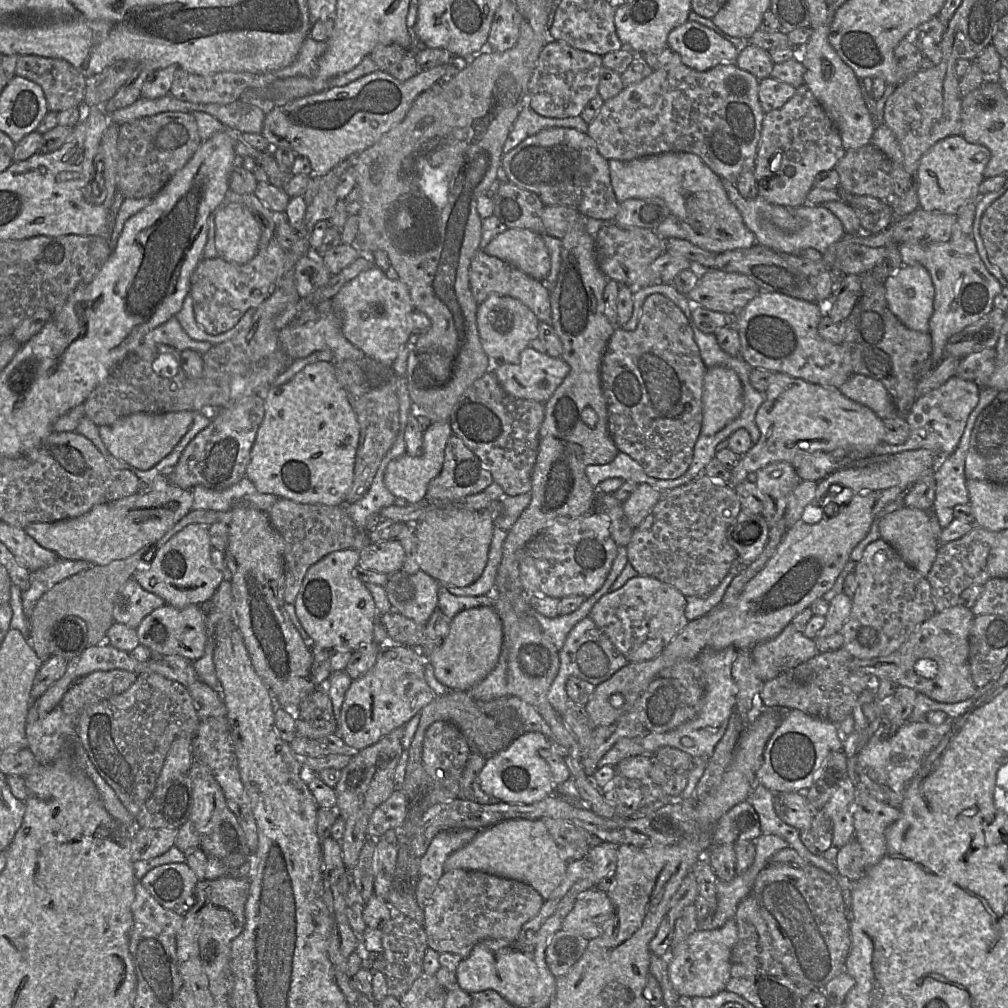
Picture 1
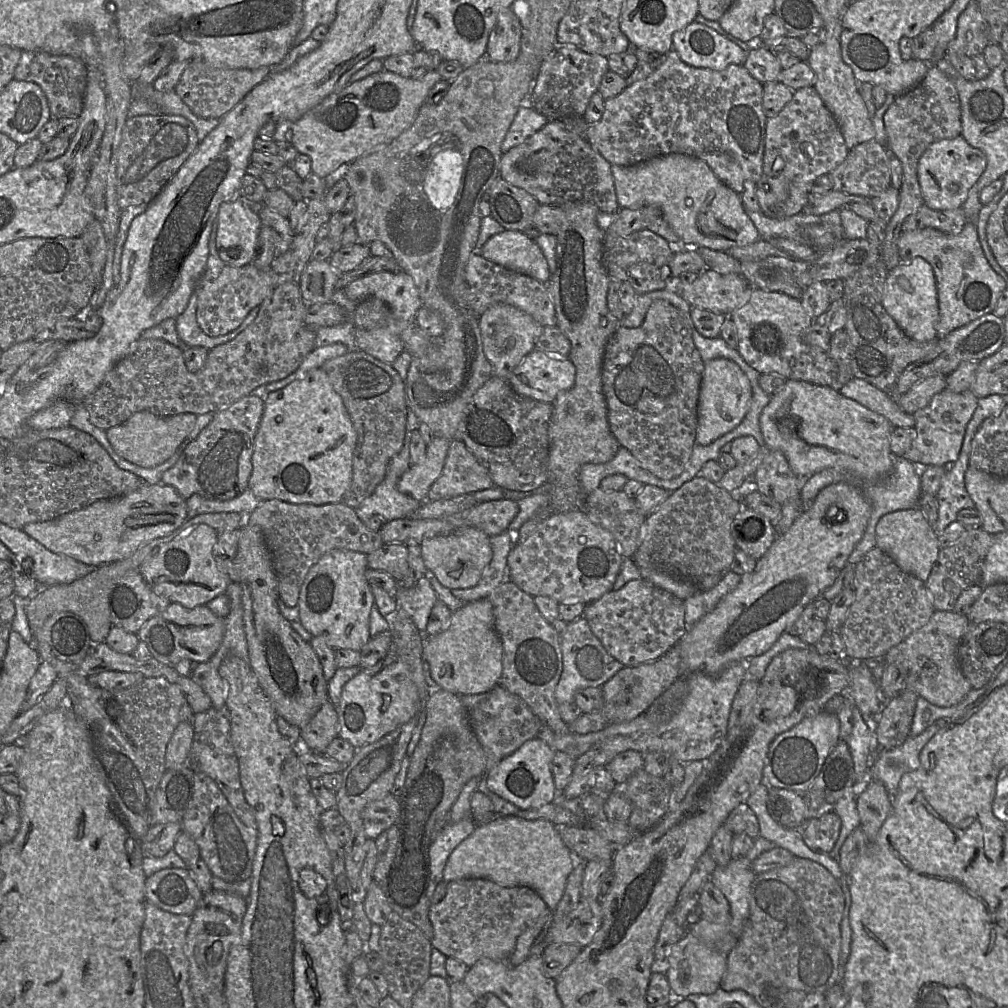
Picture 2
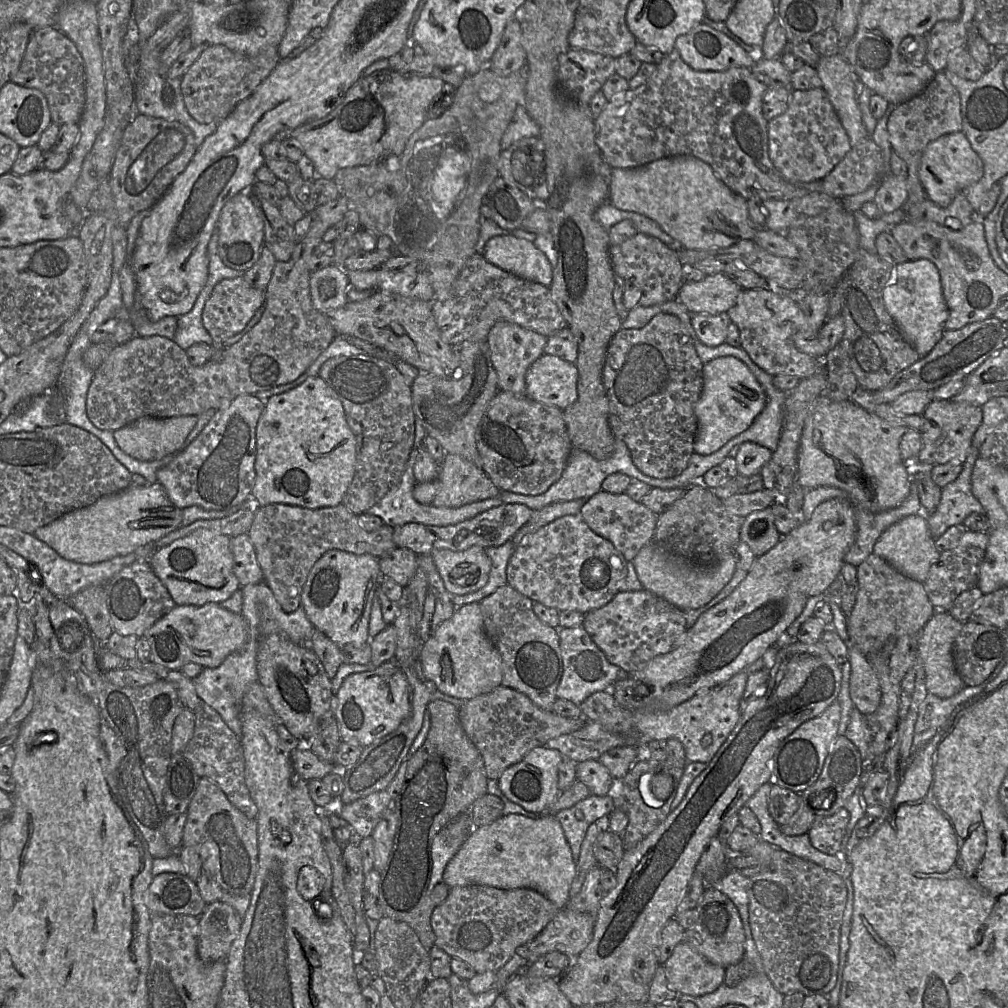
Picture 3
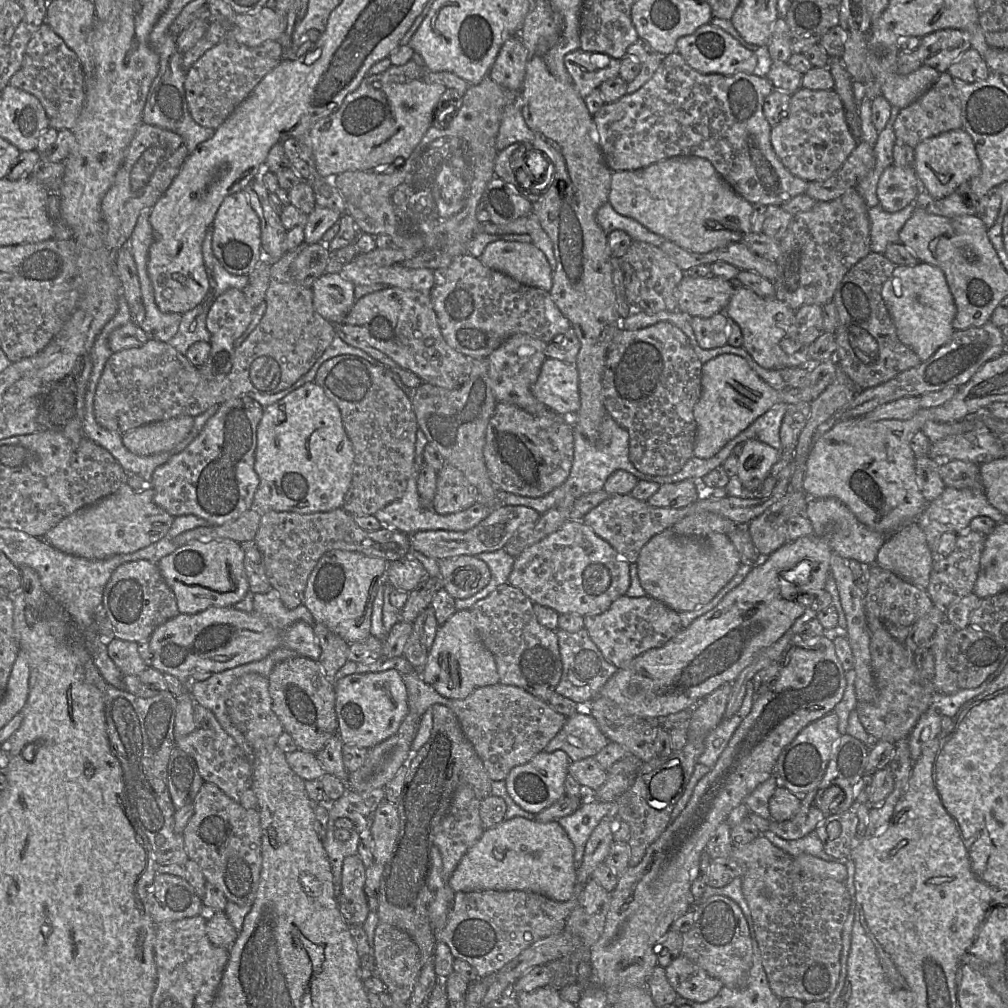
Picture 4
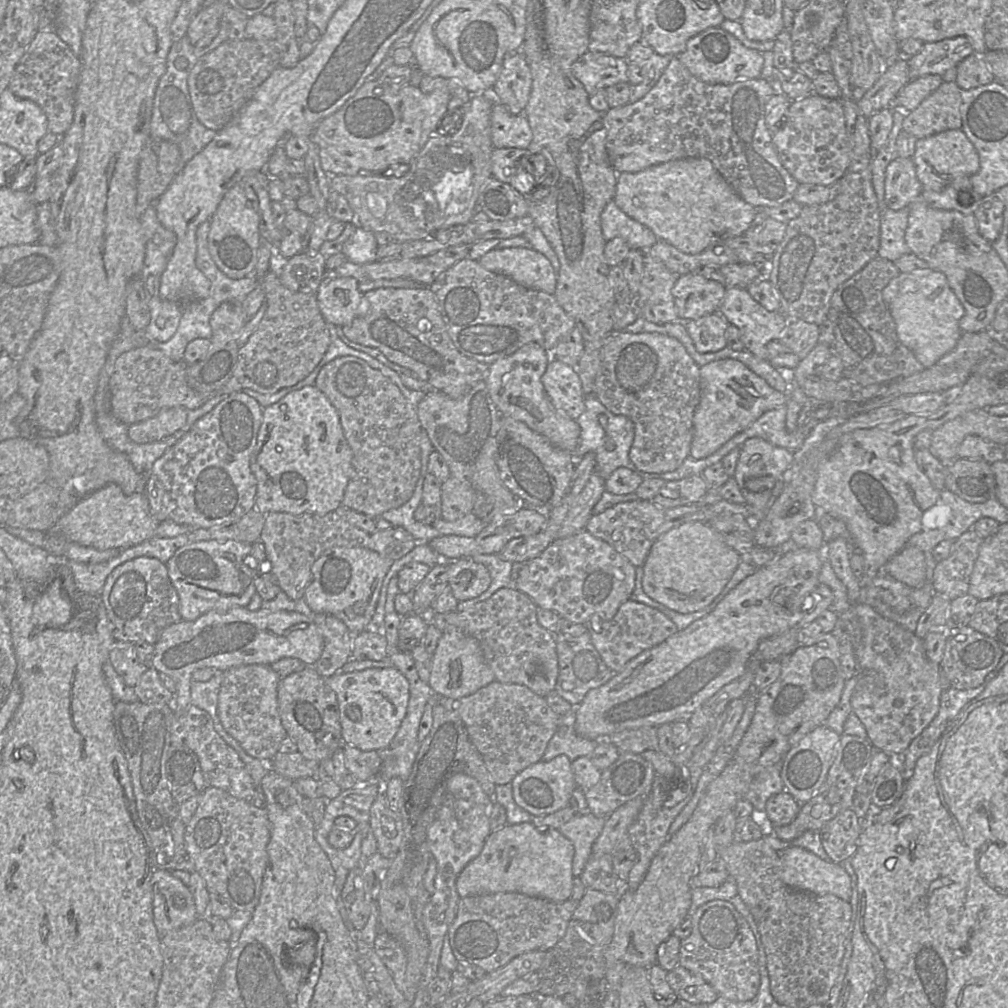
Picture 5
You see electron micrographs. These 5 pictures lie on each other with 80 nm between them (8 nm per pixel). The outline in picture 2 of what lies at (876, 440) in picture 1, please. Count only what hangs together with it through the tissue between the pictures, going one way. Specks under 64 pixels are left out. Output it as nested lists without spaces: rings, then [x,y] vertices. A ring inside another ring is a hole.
[[[788,379],[771,395],[761,412],[759,423],[764,447],[751,460],[725,472],[718,483],[730,493],[737,494],[746,489],[746,481],[754,477],[770,451],[782,452],[793,473],[800,479],[808,479],[825,469],[835,469],[850,473],[854,479],[847,481],[862,486],[881,482],[893,471],[890,436],[894,426],[883,416],[842,396],[831,387]]]

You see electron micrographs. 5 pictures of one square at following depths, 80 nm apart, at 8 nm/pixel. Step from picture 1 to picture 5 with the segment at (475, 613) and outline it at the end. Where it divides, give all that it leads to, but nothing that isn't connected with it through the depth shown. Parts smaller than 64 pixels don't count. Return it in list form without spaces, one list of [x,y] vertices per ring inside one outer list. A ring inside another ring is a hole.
[[[449,626],[438,641],[433,655],[429,685],[439,695],[461,698],[496,681],[495,674],[486,661],[480,644],[455,626]]]

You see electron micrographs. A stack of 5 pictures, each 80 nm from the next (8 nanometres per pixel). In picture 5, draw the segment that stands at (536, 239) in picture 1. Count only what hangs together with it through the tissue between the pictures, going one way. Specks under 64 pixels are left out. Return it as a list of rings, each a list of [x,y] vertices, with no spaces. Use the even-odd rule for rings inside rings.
[[[509,247],[492,249],[479,259],[485,269],[505,275],[517,284],[554,294],[556,273],[550,261],[533,248]]]

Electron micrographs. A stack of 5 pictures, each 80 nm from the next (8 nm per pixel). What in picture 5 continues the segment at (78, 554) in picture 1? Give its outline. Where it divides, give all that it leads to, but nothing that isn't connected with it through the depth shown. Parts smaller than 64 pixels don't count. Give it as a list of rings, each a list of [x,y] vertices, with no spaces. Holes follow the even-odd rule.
[[[109,484],[80,500],[74,508],[61,517],[46,533],[59,533],[73,543],[85,547],[93,547],[98,550],[112,548],[128,549],[155,536],[159,524],[160,521],[151,512],[149,500],[145,492],[137,491],[131,495],[126,495],[119,485]]]

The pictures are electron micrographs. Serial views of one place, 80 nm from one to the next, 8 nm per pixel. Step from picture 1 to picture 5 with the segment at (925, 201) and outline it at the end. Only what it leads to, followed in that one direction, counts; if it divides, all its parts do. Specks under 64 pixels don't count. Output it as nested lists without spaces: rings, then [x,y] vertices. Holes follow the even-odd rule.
[[[962,129],[946,130],[916,141],[914,155],[916,176],[924,190],[939,192],[959,177],[970,177],[979,170],[979,156]]]

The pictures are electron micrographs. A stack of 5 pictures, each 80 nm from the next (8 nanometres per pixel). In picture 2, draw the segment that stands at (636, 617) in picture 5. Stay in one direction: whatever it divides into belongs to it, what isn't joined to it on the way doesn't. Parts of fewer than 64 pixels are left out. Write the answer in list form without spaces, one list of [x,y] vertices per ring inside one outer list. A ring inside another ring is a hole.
[[[645,579],[631,580],[621,589],[586,604],[583,617],[606,651],[625,667],[657,660],[677,645],[688,630],[684,601]]]

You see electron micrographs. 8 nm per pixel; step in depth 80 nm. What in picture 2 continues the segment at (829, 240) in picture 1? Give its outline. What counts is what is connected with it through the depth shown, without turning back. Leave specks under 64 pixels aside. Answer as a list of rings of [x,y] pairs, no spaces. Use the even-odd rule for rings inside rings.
[[[746,211],[748,217],[757,228],[760,239],[787,238],[805,243],[804,230],[813,224],[841,225],[839,211],[831,211],[823,215],[813,215],[800,212],[784,218],[773,218],[763,214],[762,211]]]

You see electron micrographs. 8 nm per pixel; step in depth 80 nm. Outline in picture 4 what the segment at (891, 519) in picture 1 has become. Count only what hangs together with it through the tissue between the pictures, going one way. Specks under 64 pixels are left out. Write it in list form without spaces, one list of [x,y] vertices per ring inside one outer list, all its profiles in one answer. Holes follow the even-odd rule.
[[[917,521],[889,535],[879,549],[876,564],[911,584],[926,589],[935,561],[926,536]]]

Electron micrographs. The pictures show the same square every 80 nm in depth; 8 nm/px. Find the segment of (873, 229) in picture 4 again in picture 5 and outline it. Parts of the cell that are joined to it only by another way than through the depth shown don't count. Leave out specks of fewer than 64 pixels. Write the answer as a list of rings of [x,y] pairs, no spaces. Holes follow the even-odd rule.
[[[908,206],[898,211],[889,208],[881,209],[879,257],[894,262],[902,255],[911,253],[904,237],[908,216]]]

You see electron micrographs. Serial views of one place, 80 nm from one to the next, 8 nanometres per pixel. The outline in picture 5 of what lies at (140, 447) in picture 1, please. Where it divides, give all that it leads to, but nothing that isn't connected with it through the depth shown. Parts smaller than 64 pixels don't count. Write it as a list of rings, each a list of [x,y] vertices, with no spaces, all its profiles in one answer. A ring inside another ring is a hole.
[[[170,407],[152,418],[129,425],[128,436],[138,444],[159,441],[182,429],[186,419],[187,409]]]

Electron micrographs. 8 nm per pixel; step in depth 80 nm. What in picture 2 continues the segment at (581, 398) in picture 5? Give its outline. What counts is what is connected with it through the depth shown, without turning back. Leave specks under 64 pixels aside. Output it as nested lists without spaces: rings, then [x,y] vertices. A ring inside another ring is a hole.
[[[534,349],[507,378],[512,389],[524,397],[552,404],[556,396],[575,383],[576,368],[564,357]]]

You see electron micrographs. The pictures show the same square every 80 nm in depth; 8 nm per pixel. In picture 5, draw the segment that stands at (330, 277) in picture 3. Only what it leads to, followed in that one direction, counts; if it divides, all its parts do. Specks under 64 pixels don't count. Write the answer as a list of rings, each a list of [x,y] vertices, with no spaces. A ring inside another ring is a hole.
[[[353,277],[323,279],[316,293],[323,318],[337,326],[346,326],[369,311],[369,303]]]

